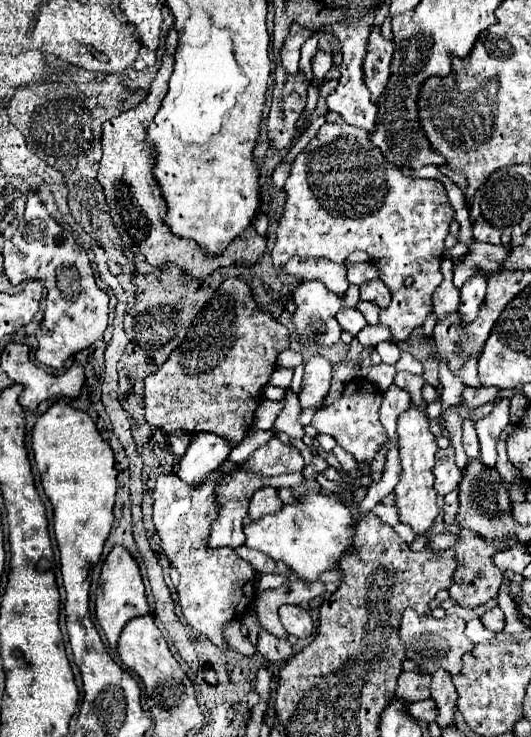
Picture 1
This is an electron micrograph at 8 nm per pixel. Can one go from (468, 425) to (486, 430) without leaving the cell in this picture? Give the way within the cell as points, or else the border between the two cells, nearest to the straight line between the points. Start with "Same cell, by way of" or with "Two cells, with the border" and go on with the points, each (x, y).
Two cells, with the border (475, 422), (475, 428), (477, 431), (478, 441), (480, 444), (479, 458)

